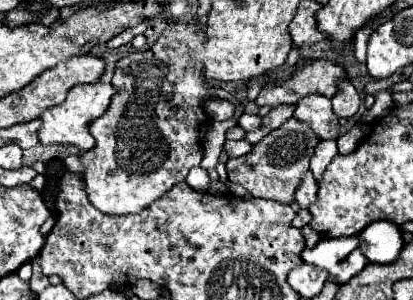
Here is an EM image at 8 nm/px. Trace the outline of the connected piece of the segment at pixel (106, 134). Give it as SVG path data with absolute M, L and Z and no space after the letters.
M176 24L168 26L152 50L134 52L116 64L112 86L116 94L112 96L110 108L104 116L92 122L90 132L96 138L96 146L82 154L86 192L94 208L106 214L130 214L148 208L154 200L166 194L172 186L186 180L192 166L202 160L202 142L210 118L204 114L204 100L214 98L210 94L210 84L204 78L204 62L208 58L206 48L206 28L200 30L196 24Z

